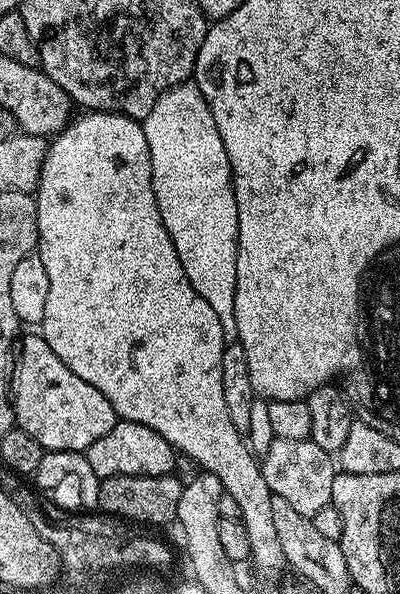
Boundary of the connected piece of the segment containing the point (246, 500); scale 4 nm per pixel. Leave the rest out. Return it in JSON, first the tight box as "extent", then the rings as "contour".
{"extent":[34,112,285,572],"contour":[[[92,112],[79,114],[68,123],[62,132],[58,133],[48,143],[45,162],[41,166],[39,187],[34,193],[37,206],[37,230],[39,243],[37,254],[41,262],[45,262],[45,270],[49,274],[49,298],[45,298],[45,318],[41,325],[41,334],[45,342],[49,342],[49,350],[77,374],[77,378],[85,378],[89,386],[101,390],[105,398],[109,398],[109,406],[113,406],[119,420],[137,422],[141,426],[149,426],[149,430],[157,430],[165,442],[175,447],[176,453],[196,460],[202,471],[211,472],[221,478],[224,492],[233,494],[236,502],[241,502],[241,520],[245,532],[249,534],[250,563],[255,564],[259,572],[279,572],[285,568],[281,541],[277,539],[277,525],[271,517],[271,491],[269,482],[265,482],[260,461],[256,459],[247,442],[244,433],[233,426],[229,418],[229,409],[225,406],[225,394],[221,390],[221,354],[225,347],[221,322],[217,314],[197,290],[193,290],[189,278],[185,278],[185,270],[181,266],[181,258],[177,258],[177,250],[173,246],[173,238],[169,238],[169,230],[165,230],[165,222],[161,222],[161,214],[157,210],[157,198],[153,198],[153,178],[151,177],[151,163],[149,162],[149,142],[145,142],[145,130],[142,123],[130,120],[116,112]]]}

